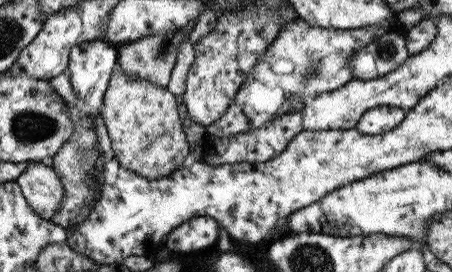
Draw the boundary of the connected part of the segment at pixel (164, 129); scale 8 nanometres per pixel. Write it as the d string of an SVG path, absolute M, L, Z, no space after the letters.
M114 69L108 79L99 116L106 127L111 149L122 168L148 180L170 176L182 168L189 148L176 109L178 98L144 79L131 79Z

